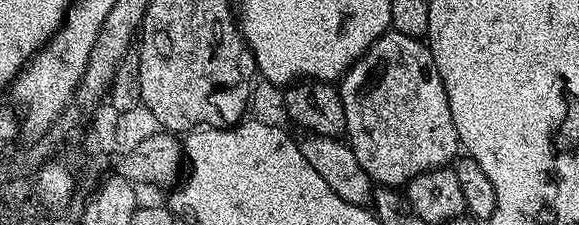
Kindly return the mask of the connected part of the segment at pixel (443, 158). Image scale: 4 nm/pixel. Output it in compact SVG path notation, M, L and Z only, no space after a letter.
M392 29L386 31L349 66L340 80L339 90L348 145L374 184L401 189L419 177L419 173L452 164L458 158L455 121L451 121L443 77L439 77L435 57L421 39L412 39Z

